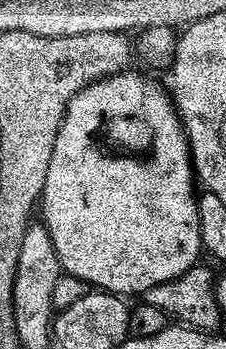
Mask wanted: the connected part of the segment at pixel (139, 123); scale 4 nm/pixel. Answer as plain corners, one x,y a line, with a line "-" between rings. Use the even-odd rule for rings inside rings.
126,70
113,76
104,76
94,84
79,90
79,94
71,98
63,122
59,126
59,134
55,138
55,150
51,150
51,162
47,166
47,178
39,201
39,216
44,223
47,240
53,243
50,244
51,251
59,258
62,273
79,278
85,285
94,289
112,292
122,298
130,298
129,296
135,295
136,292
137,295
143,294
163,282
179,278
188,268
198,263
197,255
202,255
203,252
197,209
198,193
193,192
193,157
189,155
189,140
185,136
185,127
181,124
181,115
173,105
172,95
164,87
161,89
151,77
133,71

